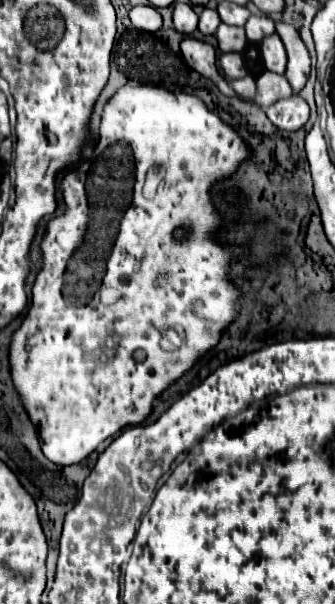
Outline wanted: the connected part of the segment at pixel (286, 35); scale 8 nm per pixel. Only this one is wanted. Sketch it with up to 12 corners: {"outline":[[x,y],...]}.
{"outline":[[276,22],[288,52],[286,78],[300,92],[310,74],[308,50],[292,24]]}

